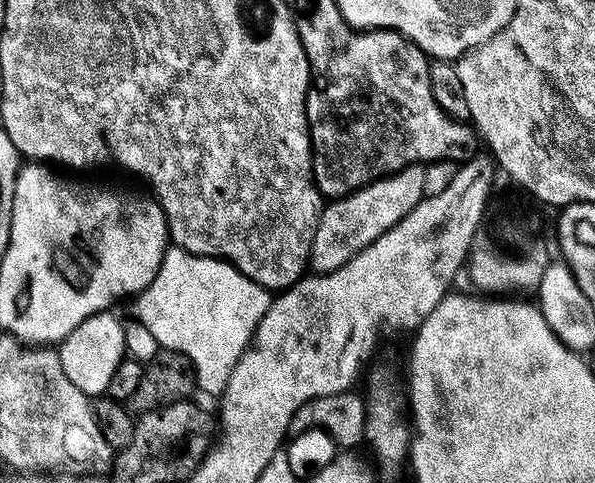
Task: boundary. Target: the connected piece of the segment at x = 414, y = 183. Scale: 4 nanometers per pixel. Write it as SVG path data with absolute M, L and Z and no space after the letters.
M410 164L391 176L377 179L347 196L328 202L322 208L315 240L312 241L310 270L314 274L325 274L341 268L387 229L393 228L425 197L424 173L425 167L422 164Z

